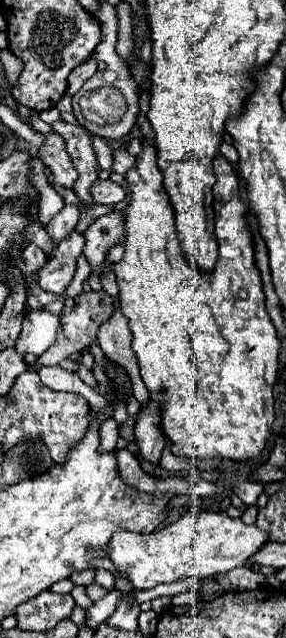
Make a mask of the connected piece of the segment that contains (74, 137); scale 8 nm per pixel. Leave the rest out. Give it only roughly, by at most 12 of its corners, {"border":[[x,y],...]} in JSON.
{"border":[[55,121],[79,173],[73,191],[81,207],[95,205],[97,159],[83,127]]}

